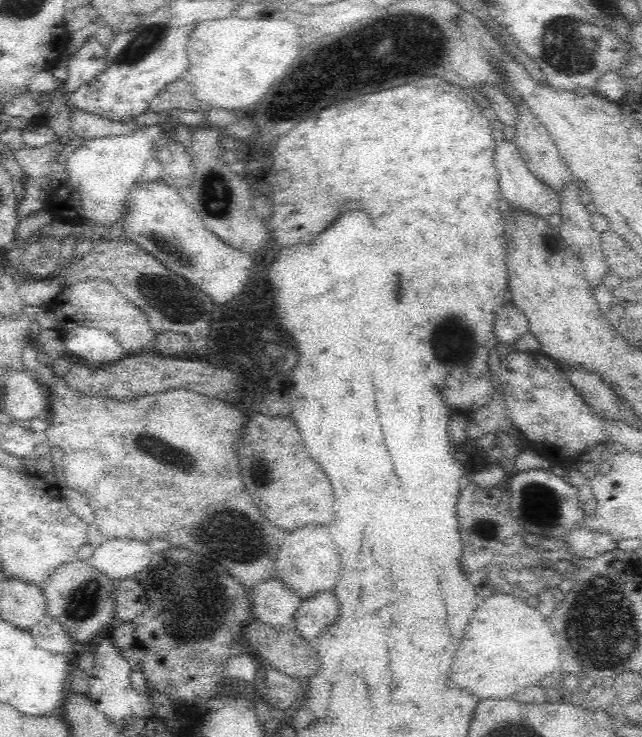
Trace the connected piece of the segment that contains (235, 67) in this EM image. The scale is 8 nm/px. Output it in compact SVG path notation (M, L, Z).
M228 17L224 20L208 20L200 22L196 30L192 32L188 42L188 58L190 64L188 72L182 78L188 80L196 101L202 100L207 108L218 108L223 110L242 110L252 104L256 104L270 86L280 80L288 66L296 60L300 54L300 36L292 22L288 20L276 20L276 18L234 18Z

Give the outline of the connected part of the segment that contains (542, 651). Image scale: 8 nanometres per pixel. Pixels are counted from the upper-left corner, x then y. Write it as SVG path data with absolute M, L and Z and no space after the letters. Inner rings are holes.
M496 594L482 602L482 606L474 612L468 630L456 650L450 680L464 690L470 690L478 698L510 698L516 692L536 685L536 682L550 674L554 668L560 666L561 648L556 635L550 630L543 616L535 608L528 608L526 600L510 594Z

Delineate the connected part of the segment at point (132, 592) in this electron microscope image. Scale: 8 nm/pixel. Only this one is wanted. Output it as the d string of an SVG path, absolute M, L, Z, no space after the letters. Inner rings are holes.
M135 579L122 580L117 582L116 586L114 597L116 619L130 622L150 606L146 590Z

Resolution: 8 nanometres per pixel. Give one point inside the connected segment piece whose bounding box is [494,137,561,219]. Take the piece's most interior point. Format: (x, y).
(520, 189)

